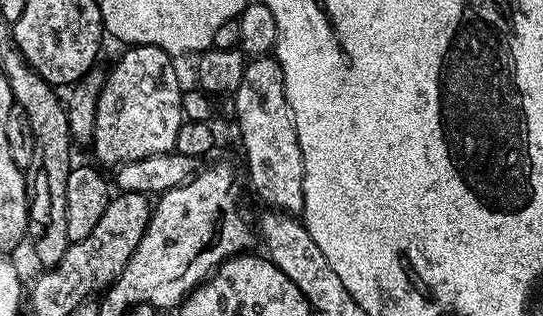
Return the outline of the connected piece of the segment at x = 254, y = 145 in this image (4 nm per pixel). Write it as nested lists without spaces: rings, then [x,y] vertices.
[[[254,56],[244,68],[240,88],[232,95],[234,110],[238,113],[238,134],[246,149],[246,170],[254,190],[267,202],[267,207],[291,216],[301,215],[304,208],[304,156],[300,152],[300,140],[296,136],[296,124],[284,92],[284,72],[277,58]]]

